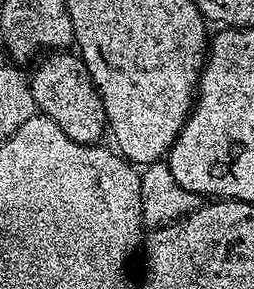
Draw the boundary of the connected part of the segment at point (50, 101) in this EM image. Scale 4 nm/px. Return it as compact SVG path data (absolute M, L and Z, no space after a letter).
M58 49L47 54L37 64L39 67L35 69L34 76L31 74L28 79L32 97L35 98L37 110L52 121L56 121L56 125L60 125L60 129L64 129L64 133L68 133L72 141L98 145L103 142L102 134L105 136L108 131L104 101L81 55L77 53L69 55L70 53L69 50Z

